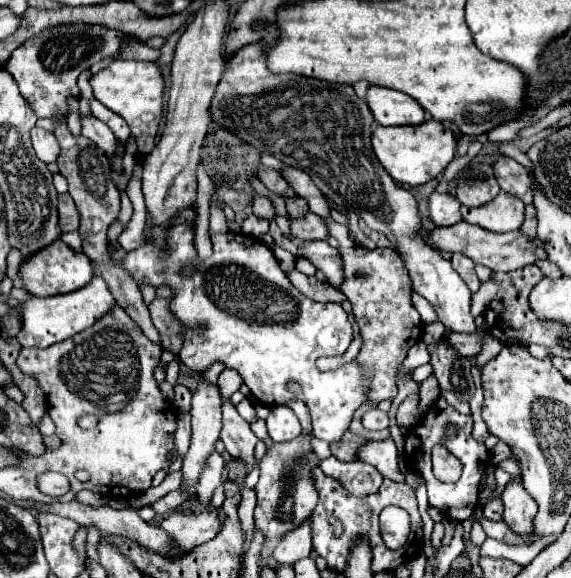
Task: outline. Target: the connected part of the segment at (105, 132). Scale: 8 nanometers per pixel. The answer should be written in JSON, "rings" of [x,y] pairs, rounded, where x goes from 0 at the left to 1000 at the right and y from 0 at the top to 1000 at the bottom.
{"rings":[[[151,199],[140,209],[144,209],[144,234],[154,237],[158,244],[165,244],[175,258],[182,258],[189,272],[196,272],[196,261],[203,254],[203,237],[189,223],[189,216],[182,216],[179,209],[172,209],[161,199]]]}

